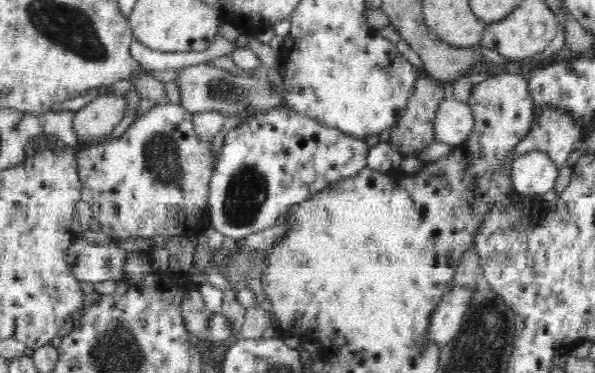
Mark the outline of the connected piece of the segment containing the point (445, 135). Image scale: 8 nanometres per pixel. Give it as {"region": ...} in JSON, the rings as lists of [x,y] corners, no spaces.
{"region":[[[455,98],[443,99],[439,102],[439,108],[437,108],[435,120],[433,120],[435,140],[445,142],[450,146],[462,145],[473,132],[473,126],[475,126],[475,119],[473,119],[471,107],[467,103]]]}

